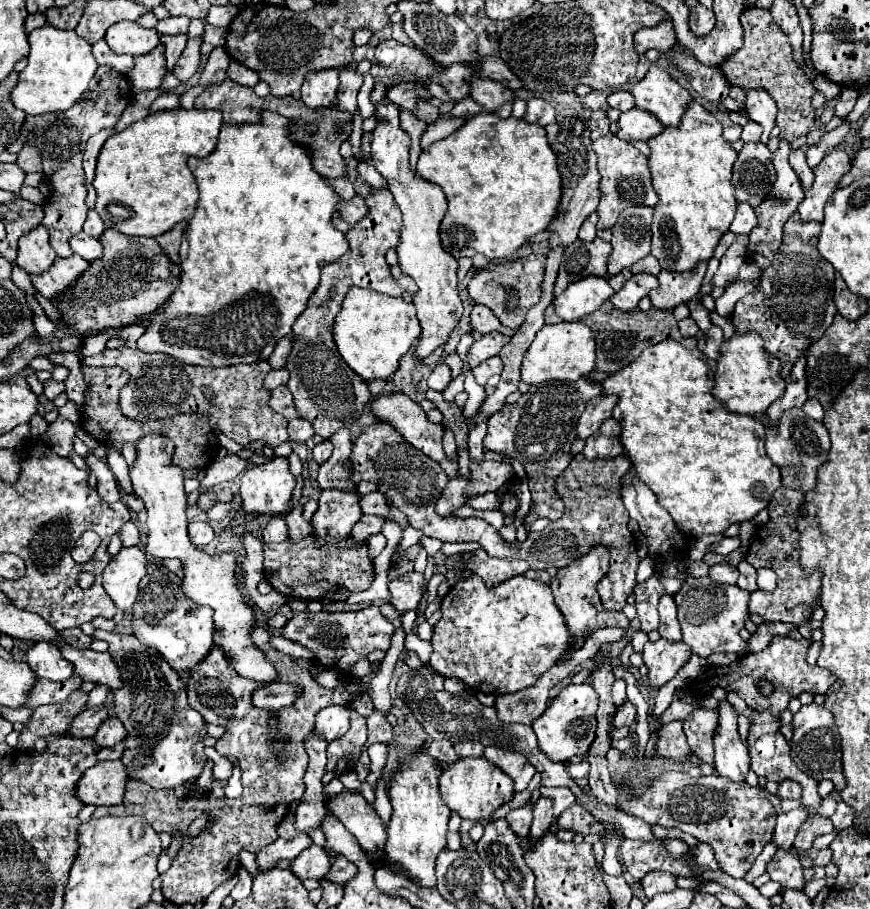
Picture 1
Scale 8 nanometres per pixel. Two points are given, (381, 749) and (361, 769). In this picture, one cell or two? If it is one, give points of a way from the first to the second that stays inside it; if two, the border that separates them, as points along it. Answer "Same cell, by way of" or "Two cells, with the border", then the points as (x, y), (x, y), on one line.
Two cells, with the border (366, 782), (367, 776), (370, 772), (370, 758), (367, 752), (368, 748)

